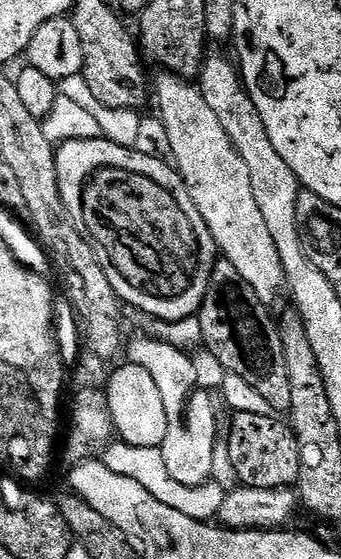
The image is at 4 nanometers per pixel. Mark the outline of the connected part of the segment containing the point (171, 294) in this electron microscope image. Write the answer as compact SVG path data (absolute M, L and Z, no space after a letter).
M100 138L98 140L70 140L58 145L55 149L55 165L57 166L57 182L61 202L65 206L68 218L74 224L76 230L87 240L87 244L96 255L105 275L109 278L109 284L119 296L124 305L132 304L135 312L143 312L147 316L155 316L158 320L189 320L198 313L203 305L203 299L207 293L207 287L211 281L211 275L215 269L217 249L213 242L213 234L209 234L209 226L205 226L205 218L197 214L197 206L193 206L193 198L189 198L189 190L185 182L175 171L174 167L166 159L158 160L147 152L139 152L135 148L122 148L111 140Z

